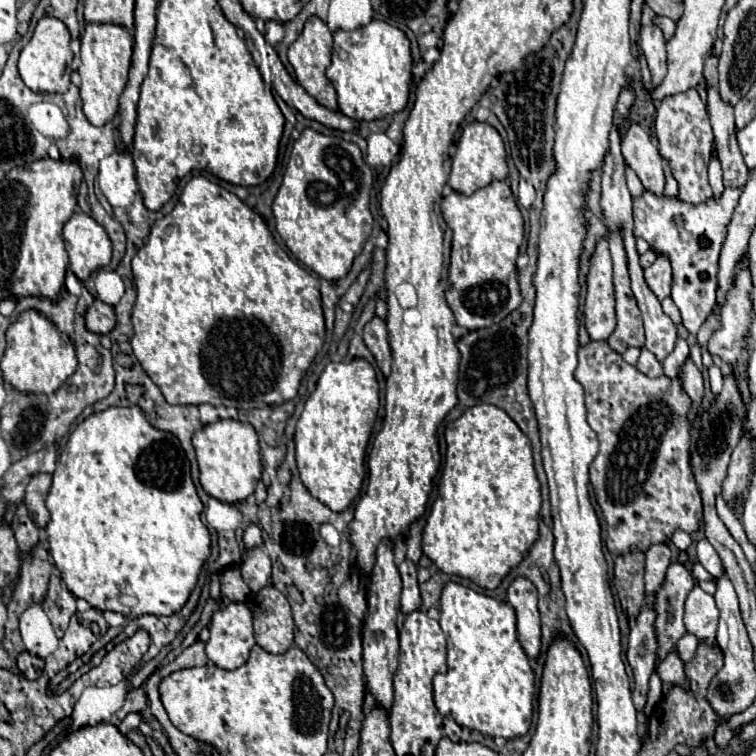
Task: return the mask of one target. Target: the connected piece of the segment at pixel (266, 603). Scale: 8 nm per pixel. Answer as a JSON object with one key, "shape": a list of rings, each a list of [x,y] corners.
{"shape":[[[272,584],[248,596],[254,614],[256,644],[272,654],[282,654],[294,644],[294,622],[288,598]]]}

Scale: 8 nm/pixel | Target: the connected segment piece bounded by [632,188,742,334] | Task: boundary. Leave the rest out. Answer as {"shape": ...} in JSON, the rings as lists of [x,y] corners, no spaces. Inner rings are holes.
{"shape":[[[726,188],[720,198],[710,198],[706,204],[692,206],[678,198],[660,198],[644,190],[634,198],[634,234],[652,244],[656,254],[666,252],[672,260],[672,300],[682,314],[682,324],[690,334],[696,334],[716,304],[716,272],[718,256],[726,236],[726,224],[738,202],[742,188]]]}

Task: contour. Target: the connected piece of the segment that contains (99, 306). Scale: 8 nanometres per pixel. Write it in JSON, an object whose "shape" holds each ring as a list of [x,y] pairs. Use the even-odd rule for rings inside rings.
{"shape":[[[94,300],[94,304],[88,306],[84,318],[86,318],[86,328],[94,334],[108,334],[116,326],[114,308],[100,300]]]}

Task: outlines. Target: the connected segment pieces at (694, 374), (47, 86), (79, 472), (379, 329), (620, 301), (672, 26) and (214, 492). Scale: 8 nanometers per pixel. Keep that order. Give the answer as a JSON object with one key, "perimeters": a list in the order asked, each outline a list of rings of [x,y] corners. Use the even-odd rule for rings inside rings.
{"perimeters":[[[[686,360],[678,372],[680,380],[682,380],[682,386],[684,390],[688,392],[688,396],[692,398],[692,410],[690,410],[690,418],[696,416],[698,408],[700,408],[700,400],[702,400],[702,394],[704,394],[704,388],[702,388],[702,374],[700,370],[692,364],[692,360]]],[[[42,16],[38,20],[32,38],[20,50],[18,70],[24,84],[34,92],[66,92],[70,88],[70,74],[72,74],[70,32],[62,20],[56,20],[54,16]]],[[[138,406],[106,408],[104,412],[92,414],[82,424],[78,424],[78,428],[72,432],[66,448],[58,456],[58,464],[54,470],[54,482],[52,482],[52,488],[48,492],[48,500],[46,500],[46,506],[52,514],[52,518],[46,526],[50,556],[54,560],[54,566],[60,572],[60,578],[64,580],[66,588],[76,598],[84,598],[92,608],[98,608],[102,612],[112,610],[112,612],[120,612],[124,616],[142,616],[142,614],[170,616],[186,604],[186,600],[188,600],[188,596],[194,590],[194,584],[198,580],[200,568],[202,568],[204,560],[210,556],[210,532],[202,524],[202,518],[200,518],[202,516],[202,502],[196,494],[194,482],[190,478],[190,464],[184,456],[186,454],[184,454],[178,438],[172,436],[170,432],[162,432],[162,430],[156,430],[154,426],[150,426],[150,422],[144,418],[144,414],[140,412]]],[[[374,316],[366,326],[364,326],[364,342],[368,350],[374,354],[378,368],[382,370],[384,376],[390,374],[390,364],[392,364],[392,352],[388,344],[388,332],[386,332],[386,322],[378,316]]],[[[616,232],[608,234],[610,240],[610,252],[614,262],[614,290],[616,290],[616,316],[618,326],[608,338],[608,344],[616,352],[624,352],[630,346],[642,348],[644,346],[644,326],[640,320],[640,310],[636,306],[636,298],[630,290],[630,278],[628,278],[628,260],[622,246],[622,238]]],[[[654,16],[652,20],[656,20],[656,24],[660,24],[660,30],[664,32],[664,38],[670,40],[676,32],[676,22],[674,20],[668,20],[666,16]]],[[[218,420],[214,424],[202,426],[194,434],[192,442],[198,458],[200,484],[210,496],[226,504],[240,504],[254,494],[254,488],[262,478],[262,468],[258,436],[250,424],[238,420]]]]}

